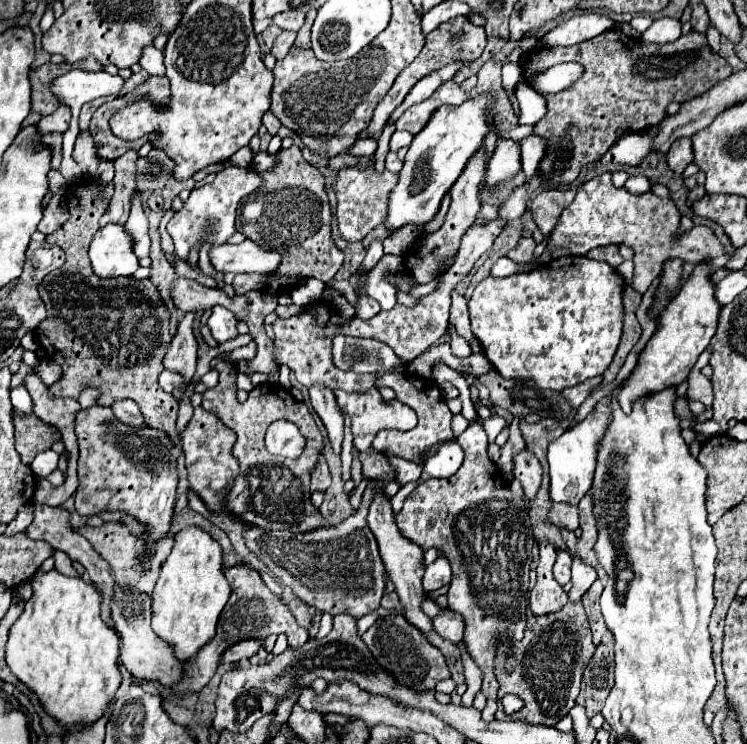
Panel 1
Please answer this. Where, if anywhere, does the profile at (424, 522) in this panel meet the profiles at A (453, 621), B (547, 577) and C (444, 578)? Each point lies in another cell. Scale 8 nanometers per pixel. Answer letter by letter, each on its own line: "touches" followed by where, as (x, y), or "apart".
A: touches (463, 621)
B: touches (529, 599)
C: touches (450, 565)

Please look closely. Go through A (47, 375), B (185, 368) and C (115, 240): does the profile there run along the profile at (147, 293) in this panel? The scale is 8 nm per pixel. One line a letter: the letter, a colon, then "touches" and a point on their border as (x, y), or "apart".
A: touches (59, 367)
B: touches (166, 353)
C: touches (91, 264)

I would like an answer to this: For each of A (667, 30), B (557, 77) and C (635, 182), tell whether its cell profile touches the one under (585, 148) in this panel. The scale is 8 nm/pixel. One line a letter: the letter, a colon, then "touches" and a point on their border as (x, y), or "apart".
A: touches (659, 42)
B: touches (555, 64)
C: apart

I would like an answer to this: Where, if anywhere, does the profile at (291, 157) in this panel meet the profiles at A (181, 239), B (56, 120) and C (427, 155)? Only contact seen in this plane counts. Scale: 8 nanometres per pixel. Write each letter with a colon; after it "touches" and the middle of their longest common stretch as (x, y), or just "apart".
A: touches (246, 197)
B: apart
C: apart

